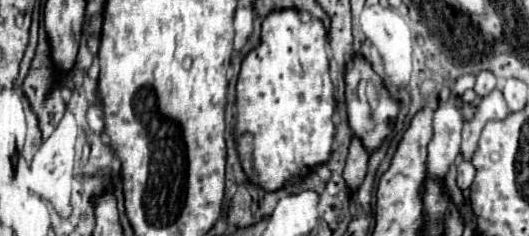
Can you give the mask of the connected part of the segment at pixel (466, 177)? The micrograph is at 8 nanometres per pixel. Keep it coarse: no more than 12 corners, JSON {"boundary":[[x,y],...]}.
{"boundary":[[471,162],[457,166],[457,186],[467,190],[475,178]]}

